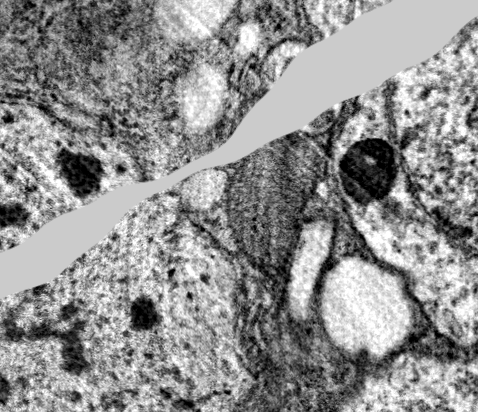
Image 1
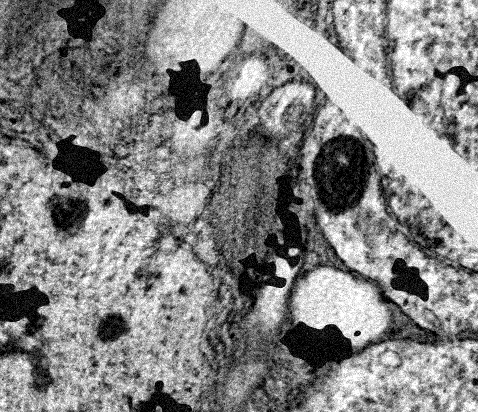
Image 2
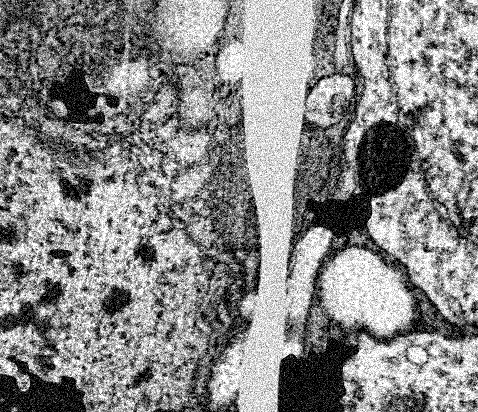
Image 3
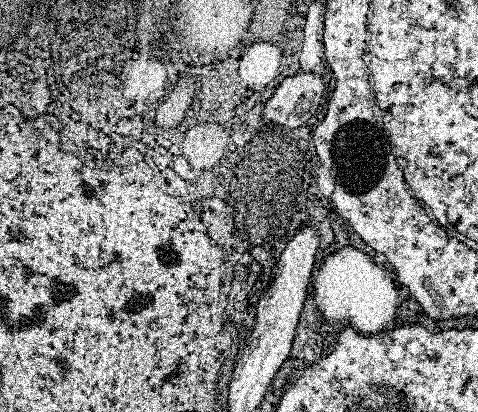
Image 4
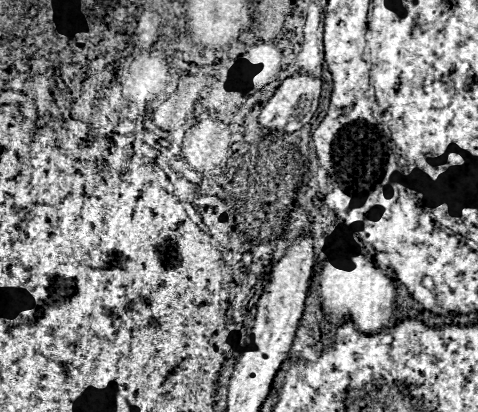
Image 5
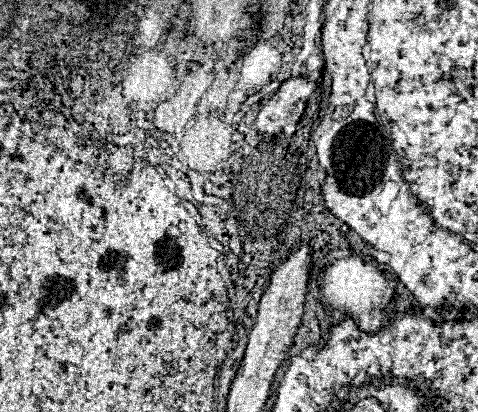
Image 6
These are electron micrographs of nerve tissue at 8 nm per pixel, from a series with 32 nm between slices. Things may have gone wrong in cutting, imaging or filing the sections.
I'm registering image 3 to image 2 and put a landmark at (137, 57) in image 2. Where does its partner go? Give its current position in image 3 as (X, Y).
(139, 34)

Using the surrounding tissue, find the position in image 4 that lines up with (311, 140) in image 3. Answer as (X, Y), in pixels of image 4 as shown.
(281, 137)

